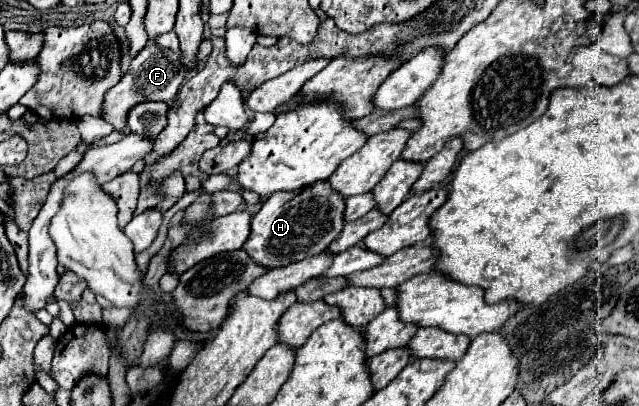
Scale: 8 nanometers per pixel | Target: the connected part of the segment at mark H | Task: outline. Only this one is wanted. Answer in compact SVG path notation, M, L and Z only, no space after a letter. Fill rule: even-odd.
M320 182L320 184L312 184L312 188L304 188L300 192L276 192L272 198L268 198L260 212L252 218L250 224L250 236L244 242L244 250L248 252L248 256L264 268L282 268L286 264L292 262L300 262L308 256L316 256L320 252L324 252L328 248L328 244L340 234L344 220L342 220L342 212L344 212L344 200L342 196L336 196L330 188L328 182Z

